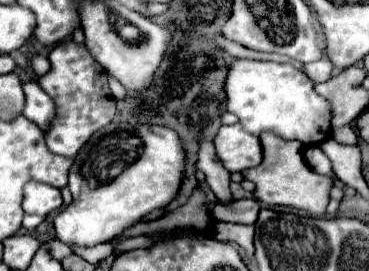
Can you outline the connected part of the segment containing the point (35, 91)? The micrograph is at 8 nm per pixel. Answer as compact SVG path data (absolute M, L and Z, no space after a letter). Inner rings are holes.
M36 81L24 83L24 95L26 95L26 105L22 115L32 119L42 131L46 131L56 113L54 101L42 91L42 87Z

